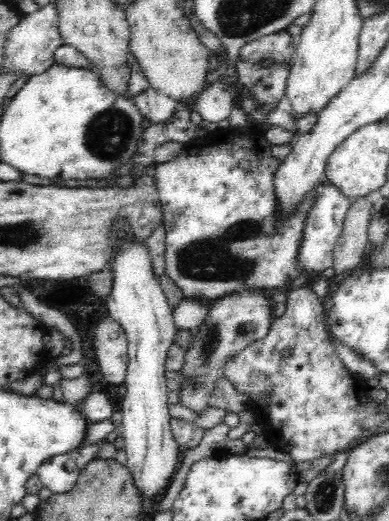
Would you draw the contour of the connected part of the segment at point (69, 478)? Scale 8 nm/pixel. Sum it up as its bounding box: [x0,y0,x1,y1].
[37,439,104,494]

